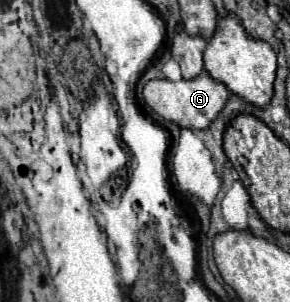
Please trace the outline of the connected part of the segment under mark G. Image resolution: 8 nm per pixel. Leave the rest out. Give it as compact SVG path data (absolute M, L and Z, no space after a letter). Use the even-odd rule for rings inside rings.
M207 71L197 75L195 79L179 79L179 81L153 79L143 87L143 99L157 115L177 123L179 127L189 127L189 129L207 129L209 123L223 109L227 97L229 91L225 89L225 85L219 83L217 79L211 79Z

